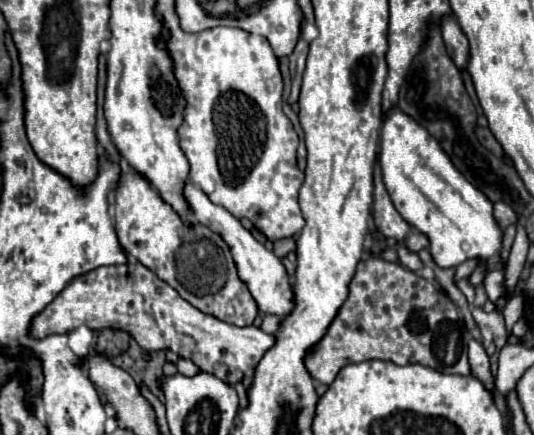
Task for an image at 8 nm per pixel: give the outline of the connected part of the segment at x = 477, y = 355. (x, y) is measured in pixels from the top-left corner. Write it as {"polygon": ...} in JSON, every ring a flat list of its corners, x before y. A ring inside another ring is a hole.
{"polygon":[[477,340,469,342,469,364,471,364,473,376,477,376,489,390,493,390,493,378,489,372,489,358,485,354,483,344]]}

